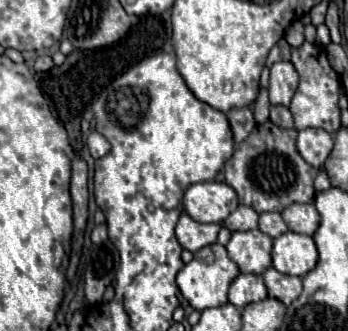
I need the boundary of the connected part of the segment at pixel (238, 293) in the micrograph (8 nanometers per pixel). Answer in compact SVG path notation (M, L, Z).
M240 273L228 291L228 301L236 305L238 309L246 307L248 303L262 301L266 299L266 285L262 275L250 275L250 273Z

